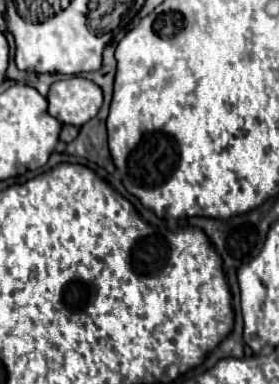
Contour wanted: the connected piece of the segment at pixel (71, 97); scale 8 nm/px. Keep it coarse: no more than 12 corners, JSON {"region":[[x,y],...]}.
{"region":[[85,78],[55,82],[49,114],[81,128],[97,116],[103,94]]}

